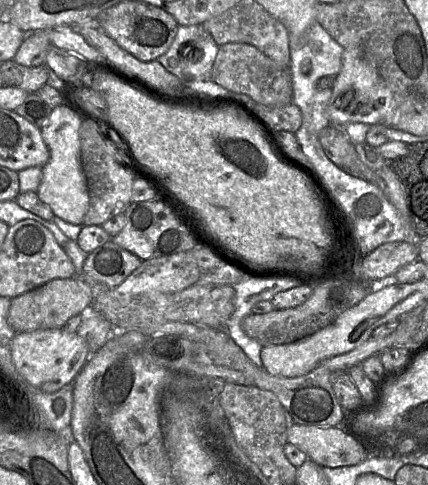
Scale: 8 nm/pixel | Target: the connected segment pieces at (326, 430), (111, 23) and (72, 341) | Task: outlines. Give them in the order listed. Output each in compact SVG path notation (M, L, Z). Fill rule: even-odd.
M294 423L287 428L287 443L300 448L323 467L356 465L369 457L365 449L341 426L315 427Z
M143 1L120 2L101 12L97 20L121 48L145 62L165 54L178 31L178 22L170 13Z
M64 328L16 333L11 344L11 357L18 375L45 393L54 393L73 383L90 357L86 341Z

